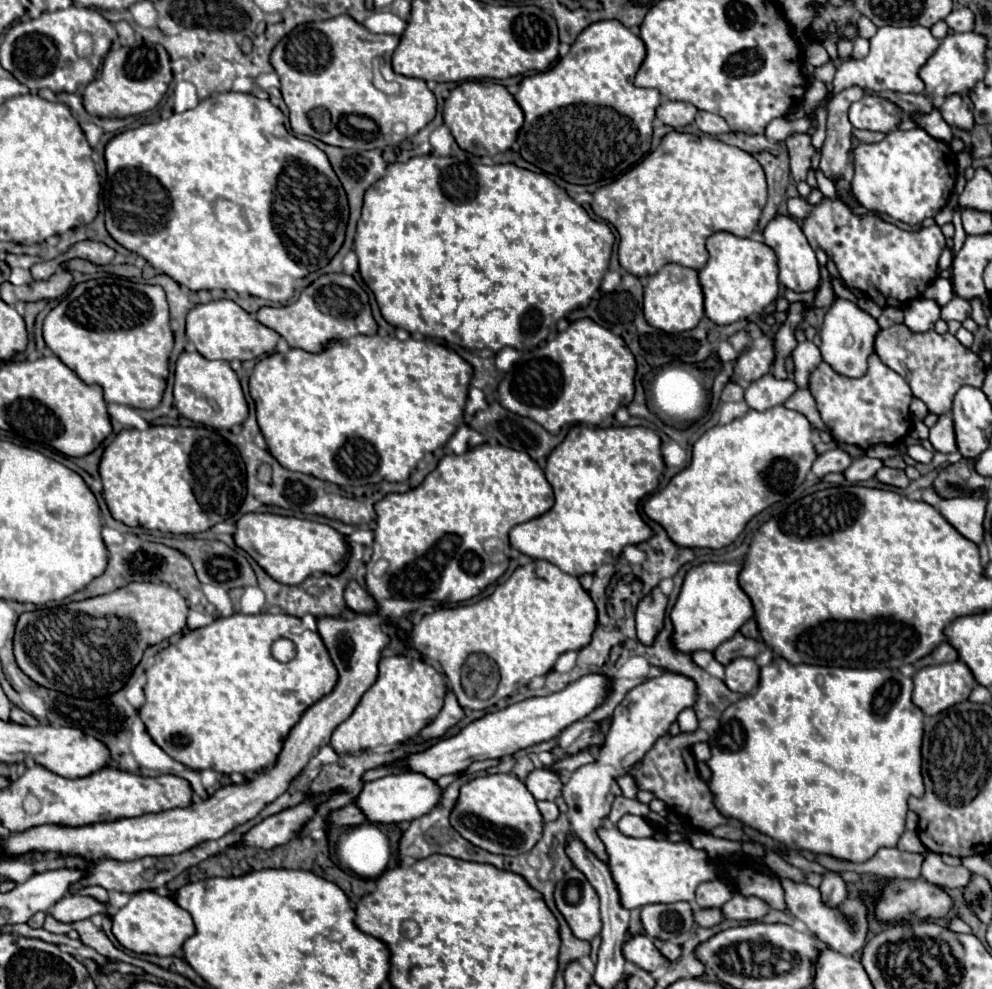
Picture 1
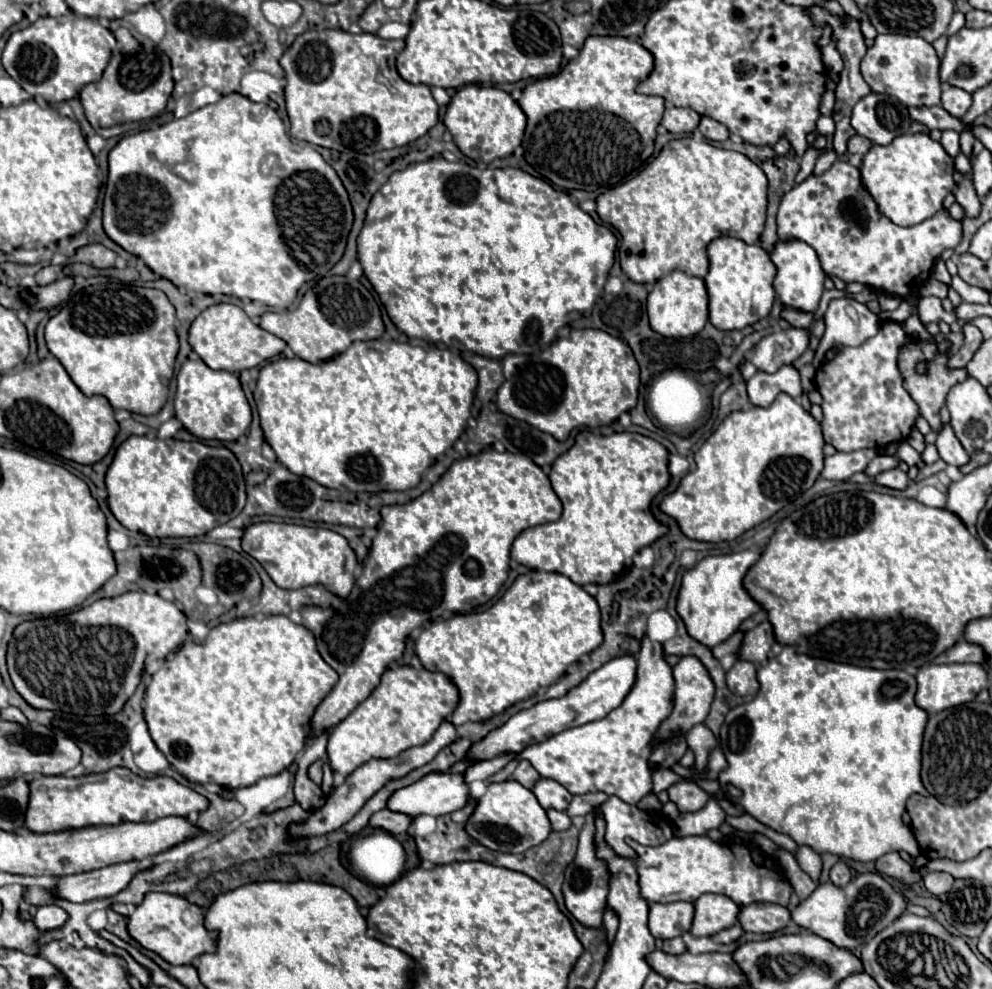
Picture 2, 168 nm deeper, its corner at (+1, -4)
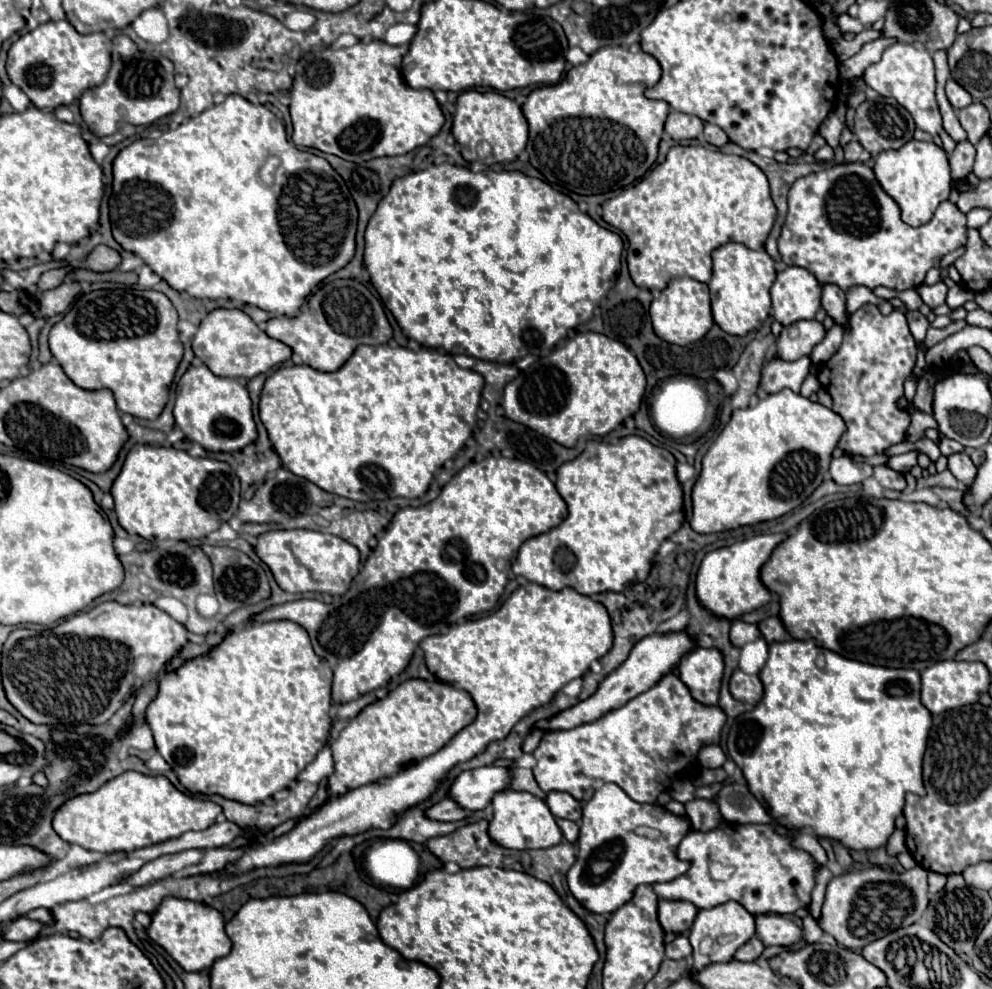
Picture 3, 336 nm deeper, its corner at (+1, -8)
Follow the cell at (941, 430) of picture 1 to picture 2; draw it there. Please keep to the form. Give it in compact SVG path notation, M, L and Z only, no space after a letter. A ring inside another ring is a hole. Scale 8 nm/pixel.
M947 424L943 426L941 432L937 432L937 442L935 442L937 450L939 450L939 456L947 462L947 464L953 464L953 466L963 466L969 462L969 454L963 450L961 442L957 440L953 428Z

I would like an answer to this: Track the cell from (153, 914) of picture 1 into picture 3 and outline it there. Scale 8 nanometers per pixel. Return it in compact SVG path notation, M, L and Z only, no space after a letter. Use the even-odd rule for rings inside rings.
M165 898L161 908L153 914L153 922L147 928L147 934L163 946L173 960L181 964L187 972L201 972L211 970L213 962L227 956L231 952L231 940L225 934L225 918L219 910L193 900L181 898Z

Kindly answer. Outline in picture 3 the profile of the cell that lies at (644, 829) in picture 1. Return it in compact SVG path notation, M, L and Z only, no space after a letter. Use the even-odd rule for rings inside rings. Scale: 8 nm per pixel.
M603 784L583 806L583 824L579 834L579 854L567 872L571 894L591 912L615 912L631 900L639 884L671 882L691 866L677 858L677 846L691 830L691 820L677 816L657 804L639 804L631 800L617 784Z

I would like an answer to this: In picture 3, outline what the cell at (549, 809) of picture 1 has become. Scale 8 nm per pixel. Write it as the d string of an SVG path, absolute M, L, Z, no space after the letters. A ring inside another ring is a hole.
M561 818L557 820L557 824L559 824L563 836L565 836L571 844L575 844L577 838L579 838L579 826L577 826L575 822L571 822L571 820L561 820Z

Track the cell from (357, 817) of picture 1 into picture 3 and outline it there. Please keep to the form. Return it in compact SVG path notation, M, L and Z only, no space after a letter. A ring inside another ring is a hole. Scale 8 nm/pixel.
M443 800L439 804L435 804L433 808L427 810L427 816L431 820L441 820L441 822L455 822L455 820L465 820L471 812L461 808L459 804L455 804L455 800Z

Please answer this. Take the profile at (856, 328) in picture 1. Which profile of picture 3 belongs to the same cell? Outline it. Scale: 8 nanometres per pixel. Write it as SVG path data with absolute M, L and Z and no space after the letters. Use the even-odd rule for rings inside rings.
M823 284L821 286L821 306L827 310L827 314L847 328L847 316L845 316L845 294L837 284Z

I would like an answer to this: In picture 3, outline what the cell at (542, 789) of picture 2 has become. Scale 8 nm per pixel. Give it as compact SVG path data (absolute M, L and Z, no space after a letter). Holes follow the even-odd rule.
M549 792L547 794L547 806L553 812L553 816L557 818L565 818L565 820L581 820L583 816L583 804L579 800L575 800L571 794L567 792Z

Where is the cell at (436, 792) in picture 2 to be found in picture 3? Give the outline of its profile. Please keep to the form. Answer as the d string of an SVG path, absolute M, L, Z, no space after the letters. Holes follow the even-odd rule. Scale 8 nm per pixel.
M483 766L461 772L451 786L451 798L465 810L483 810L497 792L511 784L511 770L503 766Z

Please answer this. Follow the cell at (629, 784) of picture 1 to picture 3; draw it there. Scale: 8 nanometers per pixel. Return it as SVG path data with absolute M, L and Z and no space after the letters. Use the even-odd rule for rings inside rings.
M667 674L659 684L649 688L647 692L631 698L617 710L607 712L595 722L581 724L571 730L547 732L541 744L535 748L533 756L537 758L537 766L533 768L535 780L543 792L563 790L569 792L575 800L587 802L591 796L605 784L613 782L623 788L635 802L655 802L657 796L671 788L673 780L693 774L697 768L697 754L707 744L719 744L721 728L727 716L719 706L705 706L697 702L689 688L675 674Z

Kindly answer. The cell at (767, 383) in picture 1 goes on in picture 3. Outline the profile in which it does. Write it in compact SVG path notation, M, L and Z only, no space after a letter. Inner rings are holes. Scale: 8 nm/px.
M801 356L799 360L781 360L775 358L771 362L767 362L767 366L763 368L763 390L767 394L771 392L779 392L783 388L791 388L793 392L799 392L803 380L809 376L809 368L811 368L811 358L809 356Z

